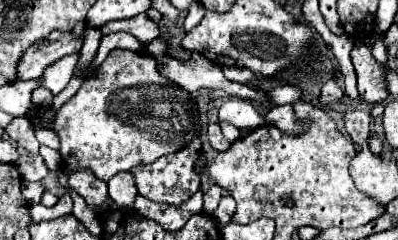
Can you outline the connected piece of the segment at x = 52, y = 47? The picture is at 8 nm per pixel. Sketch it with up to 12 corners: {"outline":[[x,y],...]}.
{"outline":[[56,31],[22,53],[16,77],[42,77],[64,55],[78,53],[84,33]]}

